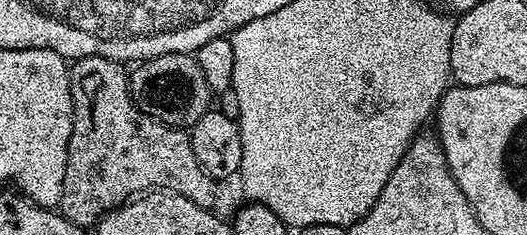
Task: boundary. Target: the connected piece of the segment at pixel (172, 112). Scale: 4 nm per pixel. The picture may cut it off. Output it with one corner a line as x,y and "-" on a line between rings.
176,52
152,56
149,60
140,61
134,68
137,69
129,72
129,93
143,114
168,124
170,128
189,130
195,122
199,122
199,118
203,118
205,112
210,111
211,93
207,78
203,78
203,70
199,70
197,65
196,55

